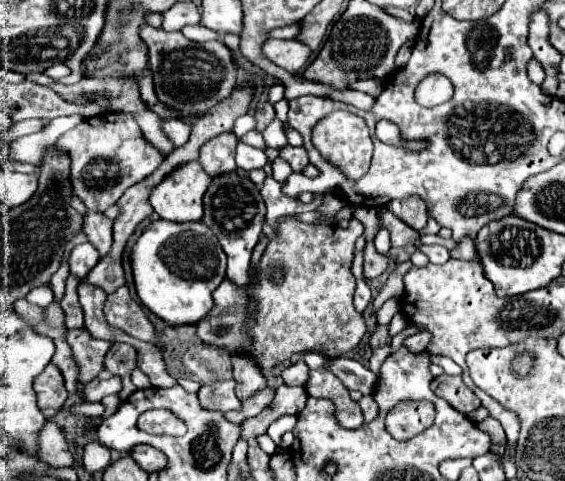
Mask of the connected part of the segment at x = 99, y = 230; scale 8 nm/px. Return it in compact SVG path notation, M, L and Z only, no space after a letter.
M86 211L86 215L84 215L84 233L86 233L88 241L98 249L100 257L104 257L110 251L112 225L114 225L114 221L108 219L100 211Z

